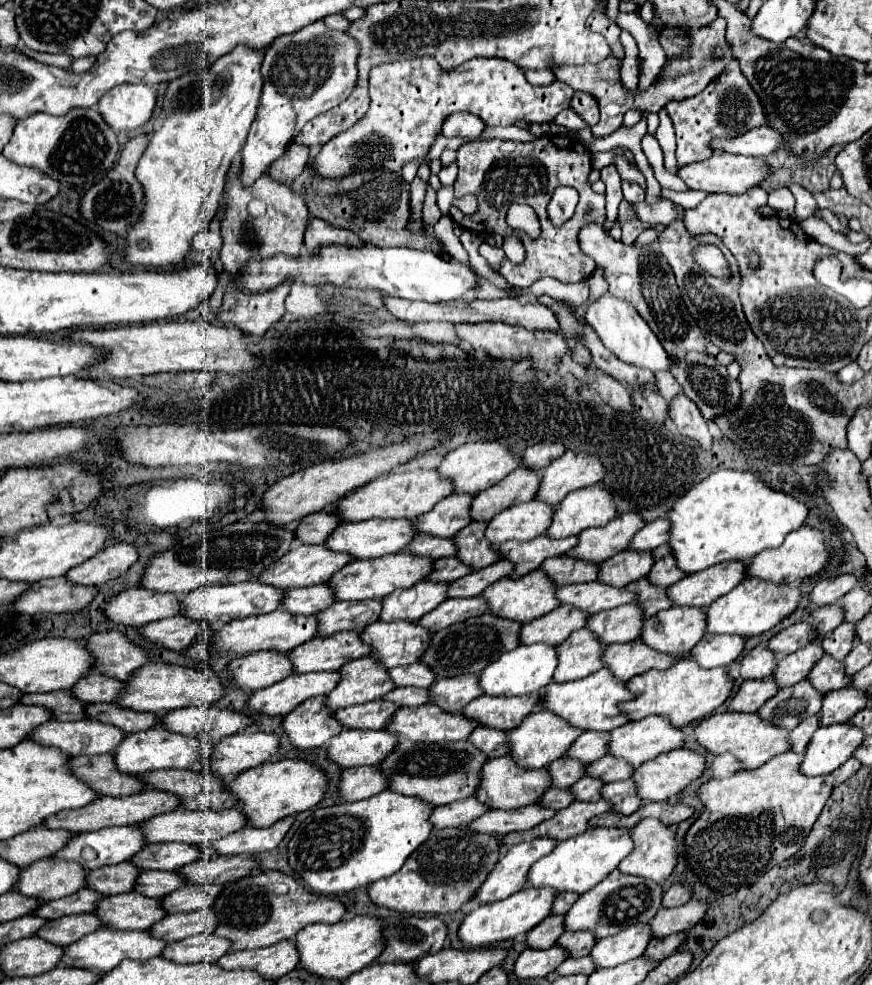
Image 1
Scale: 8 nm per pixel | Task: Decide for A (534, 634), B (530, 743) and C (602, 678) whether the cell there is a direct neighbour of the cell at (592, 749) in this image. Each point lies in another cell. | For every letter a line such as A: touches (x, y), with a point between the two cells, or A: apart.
A: apart
B: touches (572, 743)
C: touches (597, 730)

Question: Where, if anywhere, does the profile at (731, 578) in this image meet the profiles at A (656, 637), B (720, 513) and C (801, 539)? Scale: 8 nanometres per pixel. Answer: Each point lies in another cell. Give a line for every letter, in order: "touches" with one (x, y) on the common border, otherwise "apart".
A: touches (690, 605)
B: touches (717, 564)
C: touches (746, 569)

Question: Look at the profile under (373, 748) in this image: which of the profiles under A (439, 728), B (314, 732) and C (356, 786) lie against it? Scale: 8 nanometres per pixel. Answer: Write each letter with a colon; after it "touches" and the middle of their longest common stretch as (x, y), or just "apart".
A: touches (392, 732)
B: touches (334, 736)
C: touches (360, 765)

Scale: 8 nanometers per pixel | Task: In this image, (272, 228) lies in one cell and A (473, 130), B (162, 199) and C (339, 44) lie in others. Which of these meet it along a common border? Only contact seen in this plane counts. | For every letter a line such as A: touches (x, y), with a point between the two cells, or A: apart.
A: apart
B: touches (221, 194)
C: touches (249, 184)

